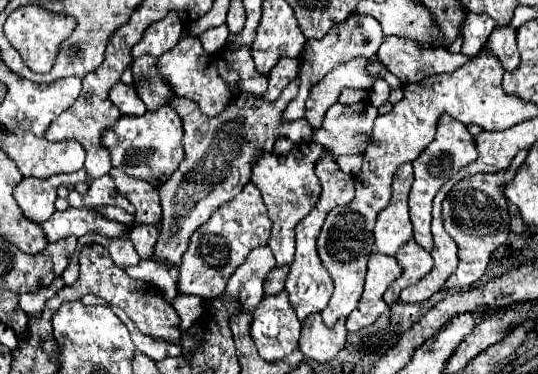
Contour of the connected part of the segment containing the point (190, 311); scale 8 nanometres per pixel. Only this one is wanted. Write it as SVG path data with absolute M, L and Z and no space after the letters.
M178 294L174 304L176 304L174 310L182 318L182 324L180 324L182 334L186 334L186 330L202 316L202 312L204 312L204 300L198 298L198 296L182 296L182 294Z

